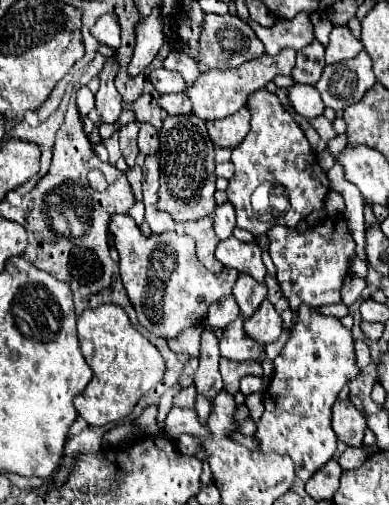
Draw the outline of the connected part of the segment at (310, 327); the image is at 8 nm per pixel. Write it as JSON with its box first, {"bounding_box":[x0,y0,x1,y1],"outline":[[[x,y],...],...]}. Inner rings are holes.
{"bounding_box":[257,307,359,481],"outline":[[[299,307],[295,331],[273,361],[273,379],[263,393],[265,411],[257,421],[257,451],[289,455],[301,481],[309,481],[335,453],[337,435],[331,427],[333,403],[339,391],[359,375],[355,339],[335,317],[323,317],[311,307]]]}

